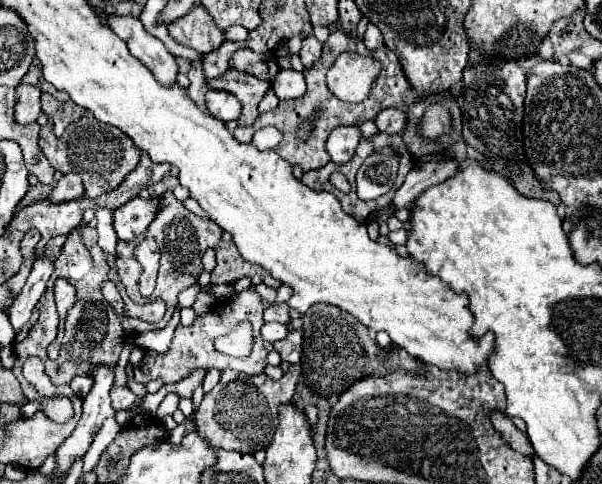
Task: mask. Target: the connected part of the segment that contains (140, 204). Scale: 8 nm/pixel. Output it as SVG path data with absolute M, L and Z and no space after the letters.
M139 196L117 208L113 212L113 228L117 232L117 238L123 242L133 242L141 238L147 226L153 222L155 212L157 212L157 198L143 200Z

